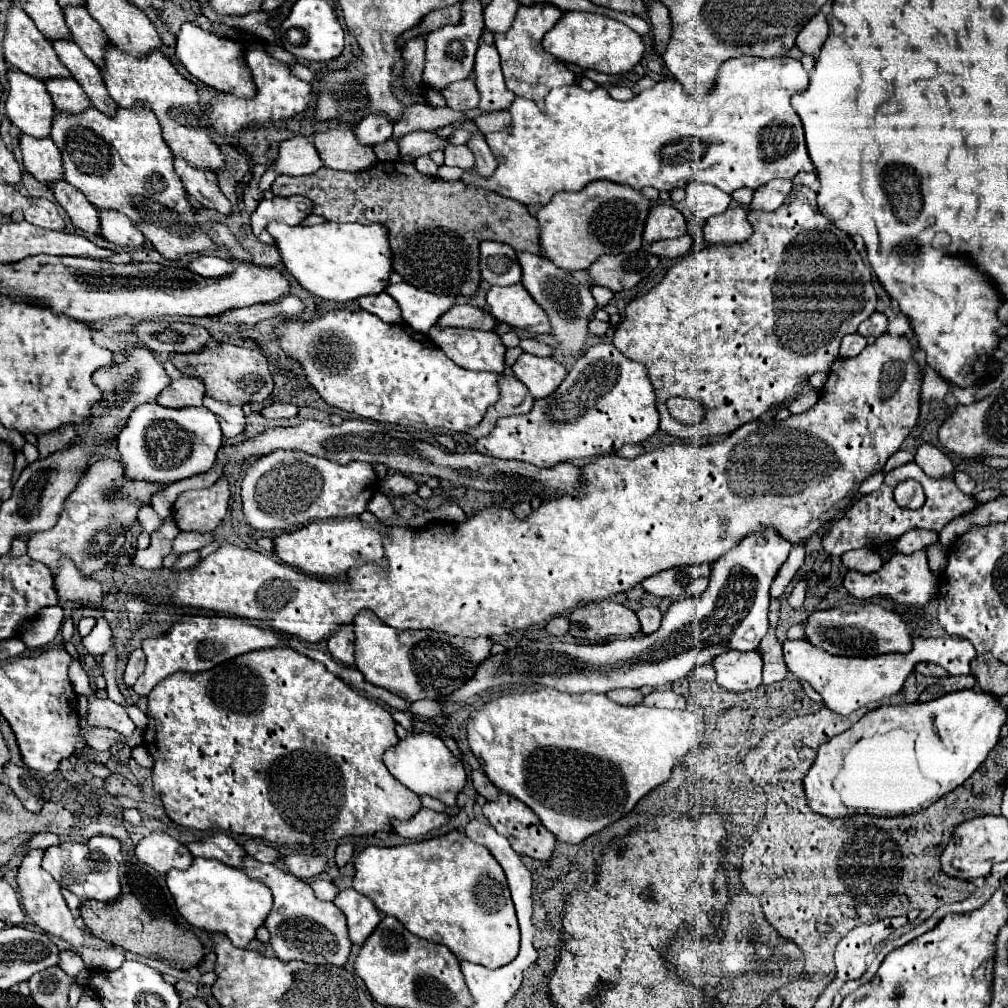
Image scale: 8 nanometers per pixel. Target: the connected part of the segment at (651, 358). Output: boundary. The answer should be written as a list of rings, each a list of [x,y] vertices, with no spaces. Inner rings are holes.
[[[794,185],[794,191],[786,197],[782,207],[776,211],[750,211],[750,221],[756,221],[756,231],[750,239],[742,243],[730,243],[730,245],[708,245],[696,253],[690,253],[680,259],[680,263],[672,265],[664,279],[652,287],[646,295],[636,297],[626,307],[626,319],[618,325],[614,333],[614,347],[626,355],[632,361],[640,361],[644,367],[648,367],[650,383],[656,391],[656,407],[660,413],[660,429],[668,435],[688,439],[688,437],[708,437],[708,435],[726,435],[736,431],[740,425],[758,419],[774,405],[784,403],[786,399],[792,399],[804,385],[808,385],[808,377],[816,371],[830,371],[834,359],[838,359],[840,341],[848,333],[856,333],[856,327],[868,319],[876,311],[876,291],[872,285],[872,271],[870,265],[866,265],[860,257],[860,253],[854,247],[854,241],[846,237],[844,231],[840,231],[832,221],[828,221],[816,207],[816,193],[808,187]],[[670,397],[688,397],[696,399],[706,407],[706,419],[696,425],[680,425],[674,421],[666,409],[666,401]]]

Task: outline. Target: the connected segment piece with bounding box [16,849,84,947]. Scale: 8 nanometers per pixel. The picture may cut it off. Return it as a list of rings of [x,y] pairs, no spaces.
[[[32,849],[24,861],[20,863],[18,867],[18,873],[16,873],[16,883],[18,883],[18,893],[20,893],[20,901],[24,905],[24,911],[34,919],[34,923],[46,931],[46,933],[52,933],[56,937],[62,937],[64,941],[72,943],[72,945],[78,945],[82,947],[84,945],[84,937],[82,937],[82,931],[74,925],[74,915],[72,911],[68,909],[62,893],[60,893],[60,885],[42,869],[40,865],[42,861],[42,849]]]

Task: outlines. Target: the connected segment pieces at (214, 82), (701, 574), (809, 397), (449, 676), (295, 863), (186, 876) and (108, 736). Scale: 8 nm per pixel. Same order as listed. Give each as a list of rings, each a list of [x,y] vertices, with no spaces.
[[[184,23],[180,33],[178,33],[178,43],[176,43],[176,55],[182,61],[182,65],[204,85],[220,91],[220,93],[232,93],[242,99],[250,99],[256,95],[256,85],[254,79],[246,67],[244,61],[244,47],[238,41],[218,37],[214,33],[208,33],[194,23]]]
[[[710,565],[696,567],[676,567],[660,571],[642,581],[642,587],[656,597],[682,599],[690,595],[698,595],[708,587],[710,581]]]
[[[810,389],[808,393],[796,397],[796,399],[788,405],[788,409],[790,409],[790,413],[804,413],[804,411],[808,411],[808,409],[818,401],[818,397],[820,397],[820,393],[818,393],[816,389]]]
[[[362,611],[354,619],[356,669],[372,685],[384,687],[406,703],[418,699],[442,699],[466,683],[476,667],[490,655],[492,641],[486,637],[464,639],[438,631],[398,631],[384,625],[372,611]]]
[[[286,855],[282,857],[286,871],[302,881],[314,879],[318,873],[322,873],[326,865],[326,857],[316,857],[316,855]]]
[[[194,859],[192,867],[186,871],[172,869],[166,875],[168,889],[176,901],[178,913],[194,927],[208,933],[226,935],[234,947],[248,947],[256,937],[256,929],[264,925],[272,909],[272,893],[262,883],[250,879],[246,871],[222,865],[216,859]]]
[[[90,727],[90,729],[84,729],[82,733],[82,739],[88,747],[96,749],[96,751],[108,751],[112,745],[116,743],[122,743],[124,737],[112,729],[104,729],[104,727]]]

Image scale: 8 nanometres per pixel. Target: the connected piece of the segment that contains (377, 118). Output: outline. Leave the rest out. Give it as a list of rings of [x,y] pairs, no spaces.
[[[374,113],[374,115],[364,117],[358,123],[358,127],[354,129],[354,135],[356,135],[360,145],[374,147],[374,145],[378,145],[382,141],[388,141],[392,137],[392,123],[386,117]]]

